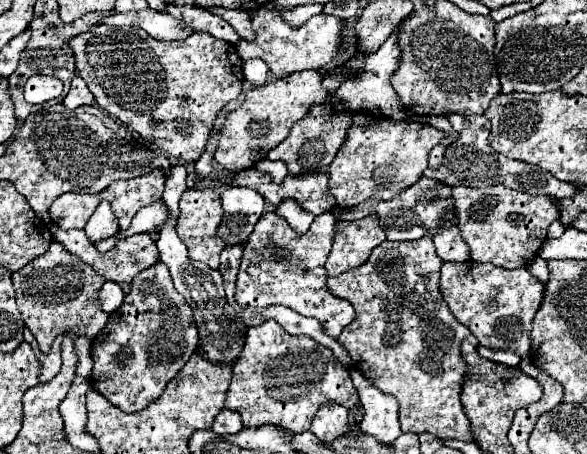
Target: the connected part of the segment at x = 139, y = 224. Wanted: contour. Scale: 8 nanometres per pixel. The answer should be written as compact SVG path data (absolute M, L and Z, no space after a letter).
M163 199L143 207L131 221L131 227L123 231L123 235L135 235L135 233L155 233L165 221L169 221L171 211L165 205Z

